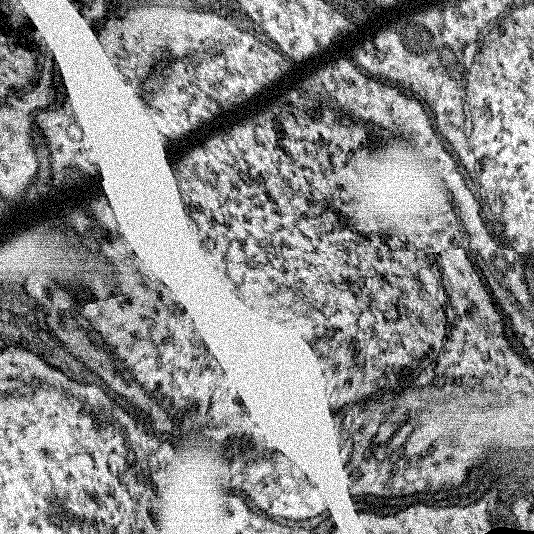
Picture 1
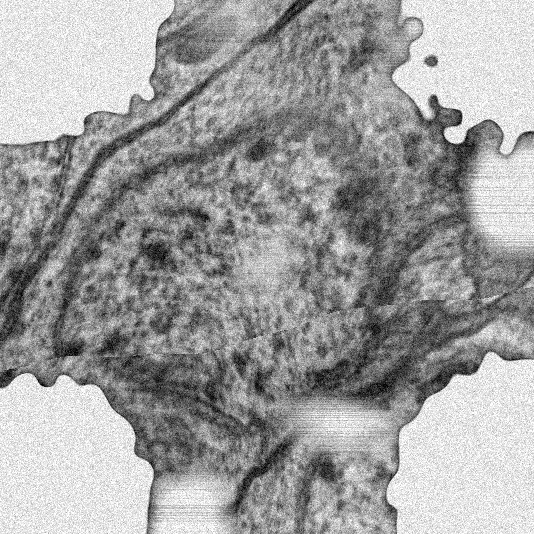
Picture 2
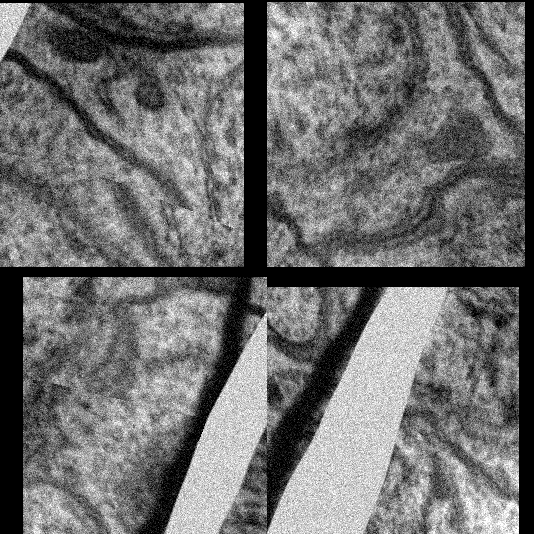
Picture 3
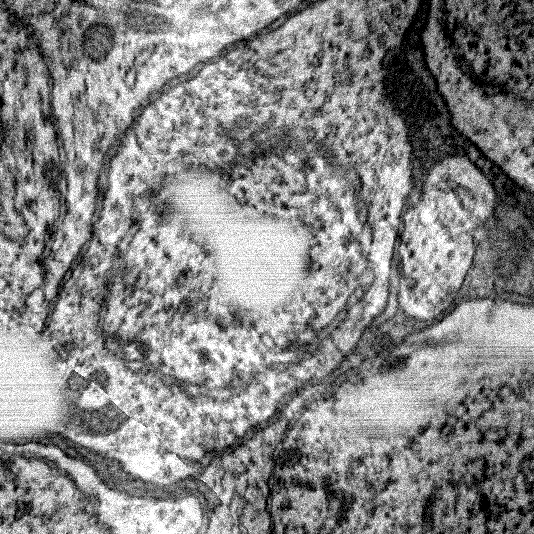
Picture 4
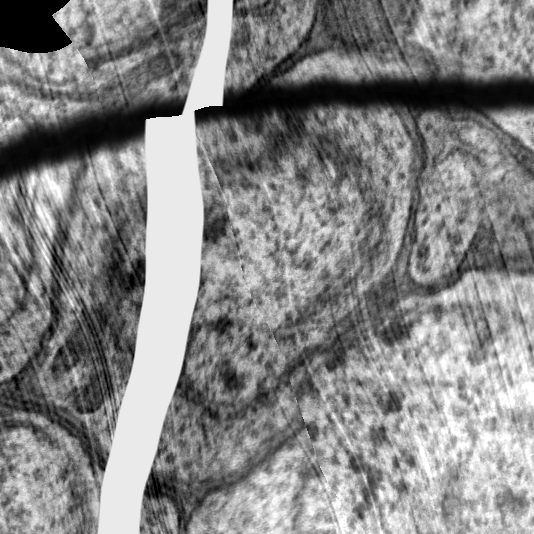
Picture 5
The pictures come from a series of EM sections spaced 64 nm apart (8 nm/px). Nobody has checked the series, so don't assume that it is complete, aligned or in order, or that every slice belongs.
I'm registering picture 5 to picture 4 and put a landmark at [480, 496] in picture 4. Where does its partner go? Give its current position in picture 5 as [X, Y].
[495, 490]

